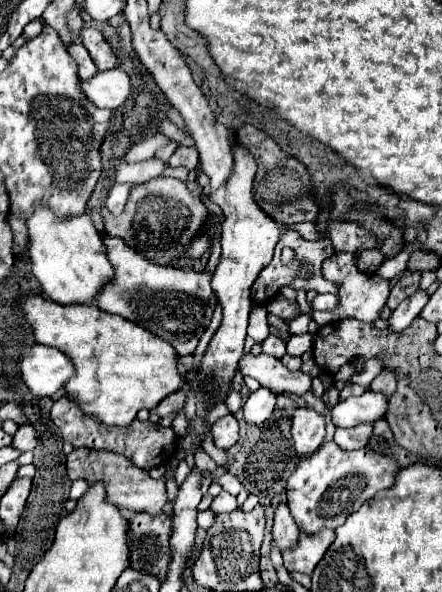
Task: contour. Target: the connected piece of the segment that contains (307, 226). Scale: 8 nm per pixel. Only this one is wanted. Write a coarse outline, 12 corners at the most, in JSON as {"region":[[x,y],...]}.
{"region":[[302,222],[292,228],[302,232],[306,240],[318,240],[320,234],[312,222]]}

